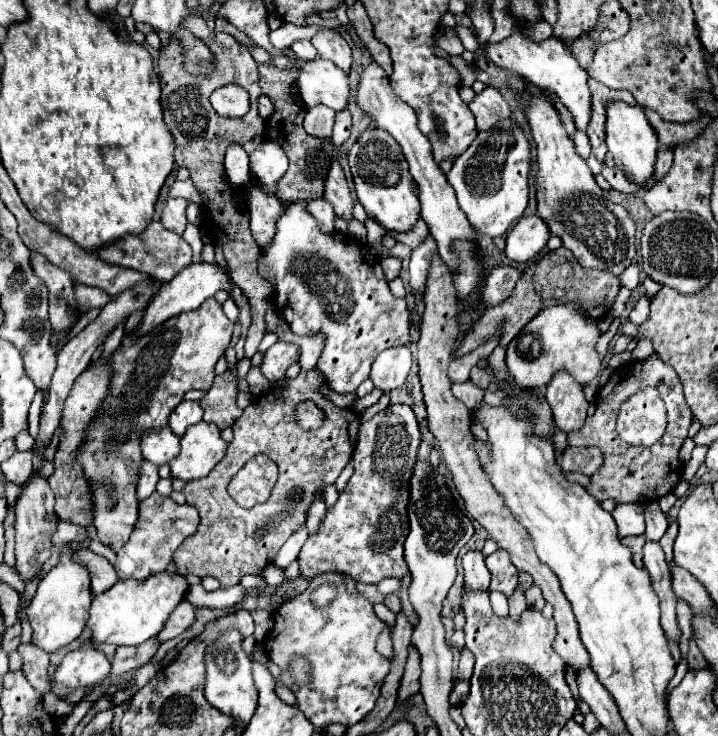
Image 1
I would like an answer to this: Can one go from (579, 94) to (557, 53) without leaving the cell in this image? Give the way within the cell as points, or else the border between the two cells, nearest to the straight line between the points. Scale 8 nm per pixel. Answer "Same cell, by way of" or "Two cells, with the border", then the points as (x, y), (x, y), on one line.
Same cell, by way of (560, 74)

